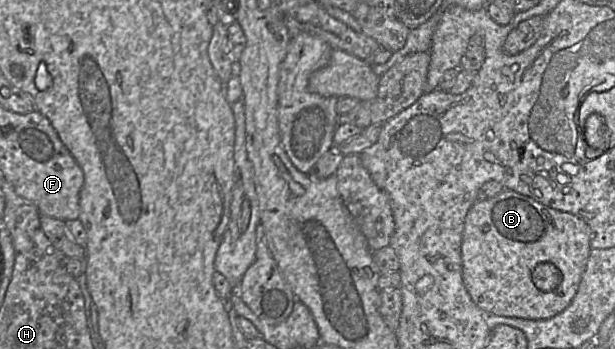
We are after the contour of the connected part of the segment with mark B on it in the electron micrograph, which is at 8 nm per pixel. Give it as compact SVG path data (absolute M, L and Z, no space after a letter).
M504 189L490 199L477 200L466 215L461 246L464 285L474 303L494 315L549 319L567 308L576 295L592 249L591 239L592 229L580 217Z

